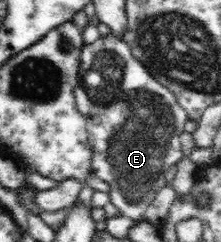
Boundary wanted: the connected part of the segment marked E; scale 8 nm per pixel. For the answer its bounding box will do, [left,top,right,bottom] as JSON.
[74,34,189,220]

